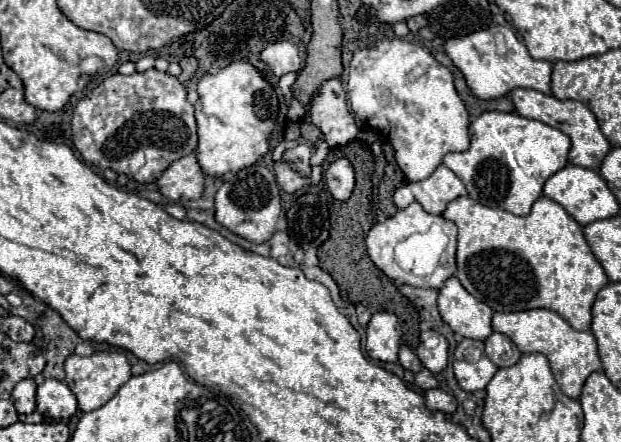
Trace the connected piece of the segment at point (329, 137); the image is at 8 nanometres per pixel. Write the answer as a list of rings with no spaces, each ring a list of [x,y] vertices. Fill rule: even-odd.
[[[338,78],[322,83],[320,94],[312,100],[310,118],[322,130],[324,140],[330,146],[342,146],[354,140],[358,134],[358,126],[346,102],[346,92]],[[350,130],[352,130],[352,138],[350,138]]]

